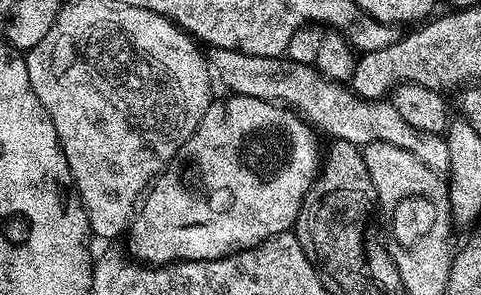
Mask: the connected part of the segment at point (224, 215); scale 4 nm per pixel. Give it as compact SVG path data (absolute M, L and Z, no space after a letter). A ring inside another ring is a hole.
M231 95L224 103L212 101L182 149L155 176L125 232L126 254L136 264L165 267L169 263L224 259L294 228L303 197L321 161L321 151L315 148L316 136L306 122L296 122L295 164L287 167L275 183L247 190L242 182L231 183L231 135L243 124L244 114L241 95Z

